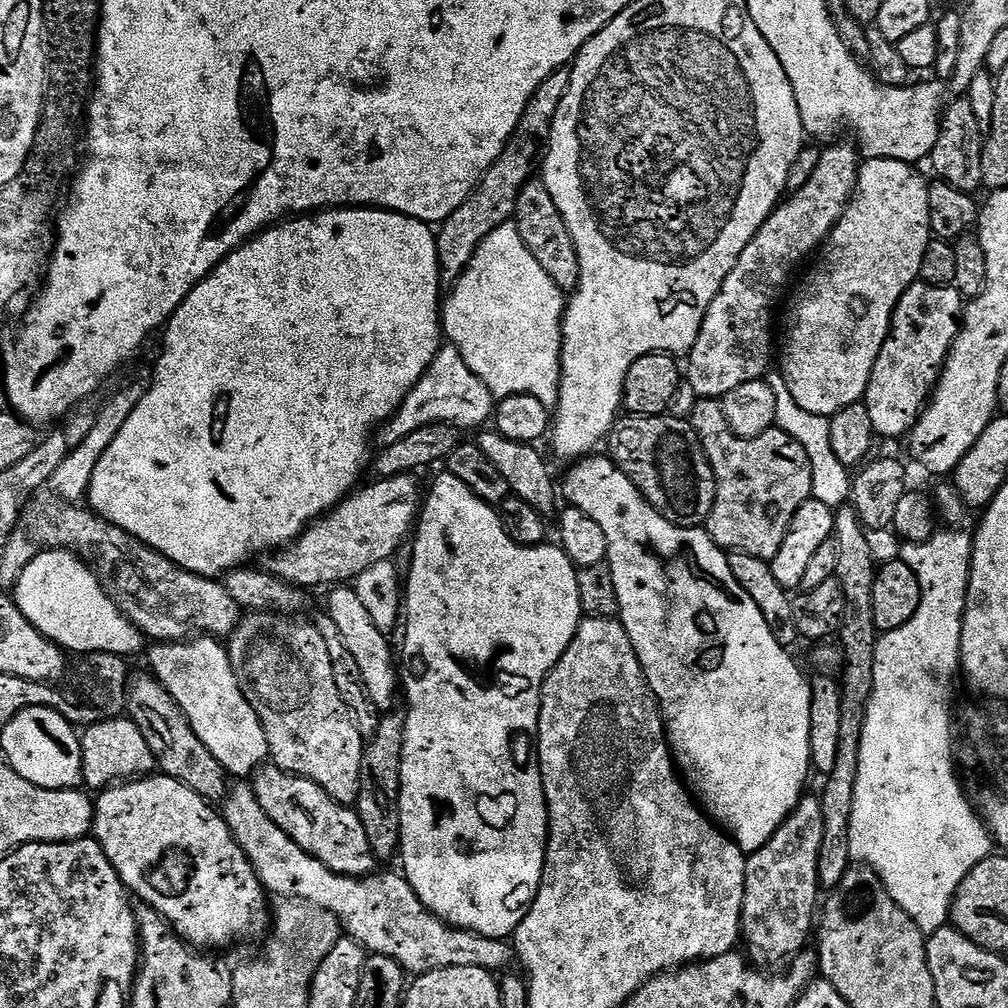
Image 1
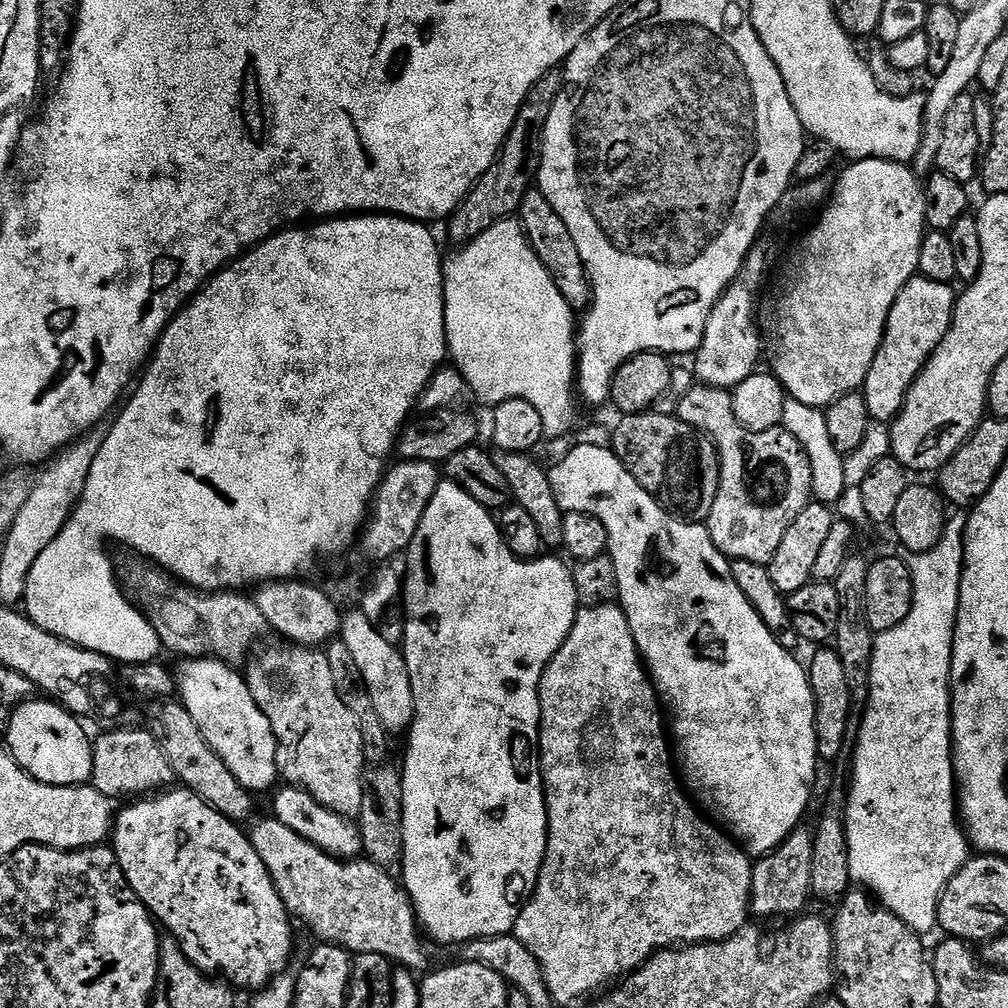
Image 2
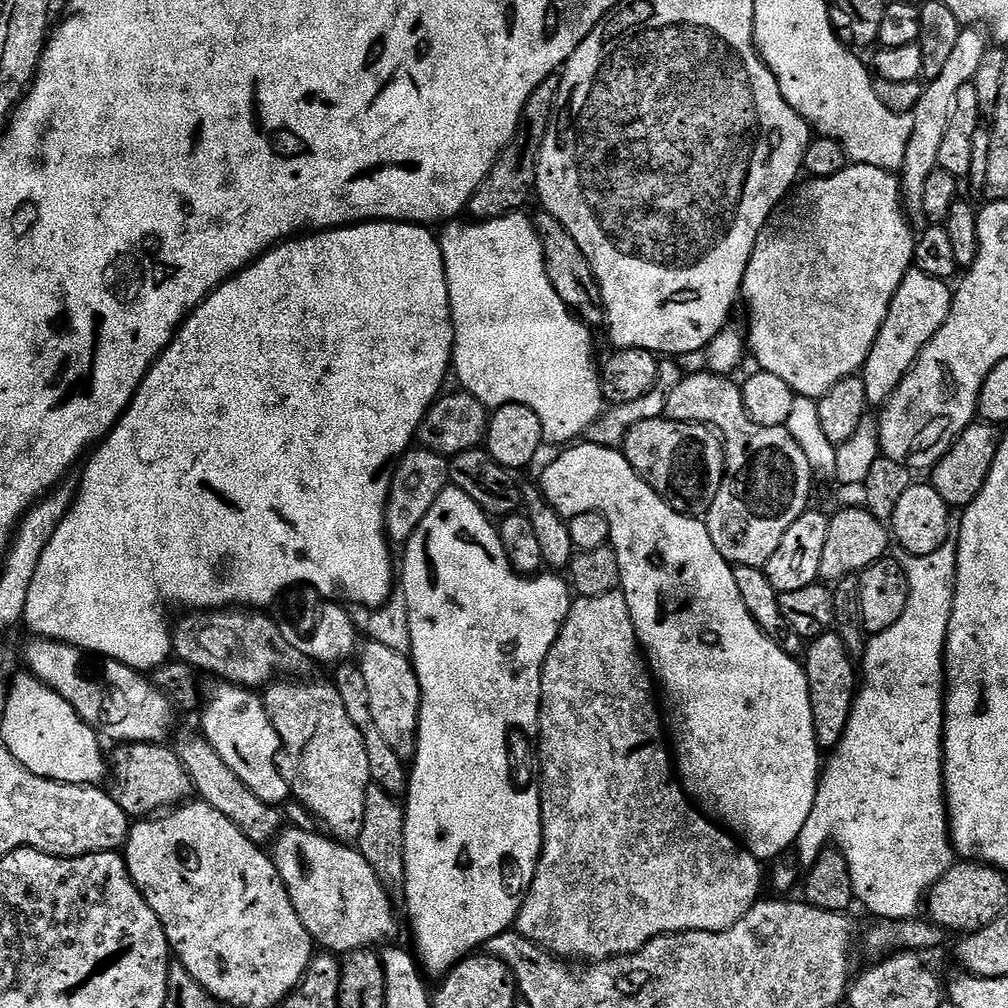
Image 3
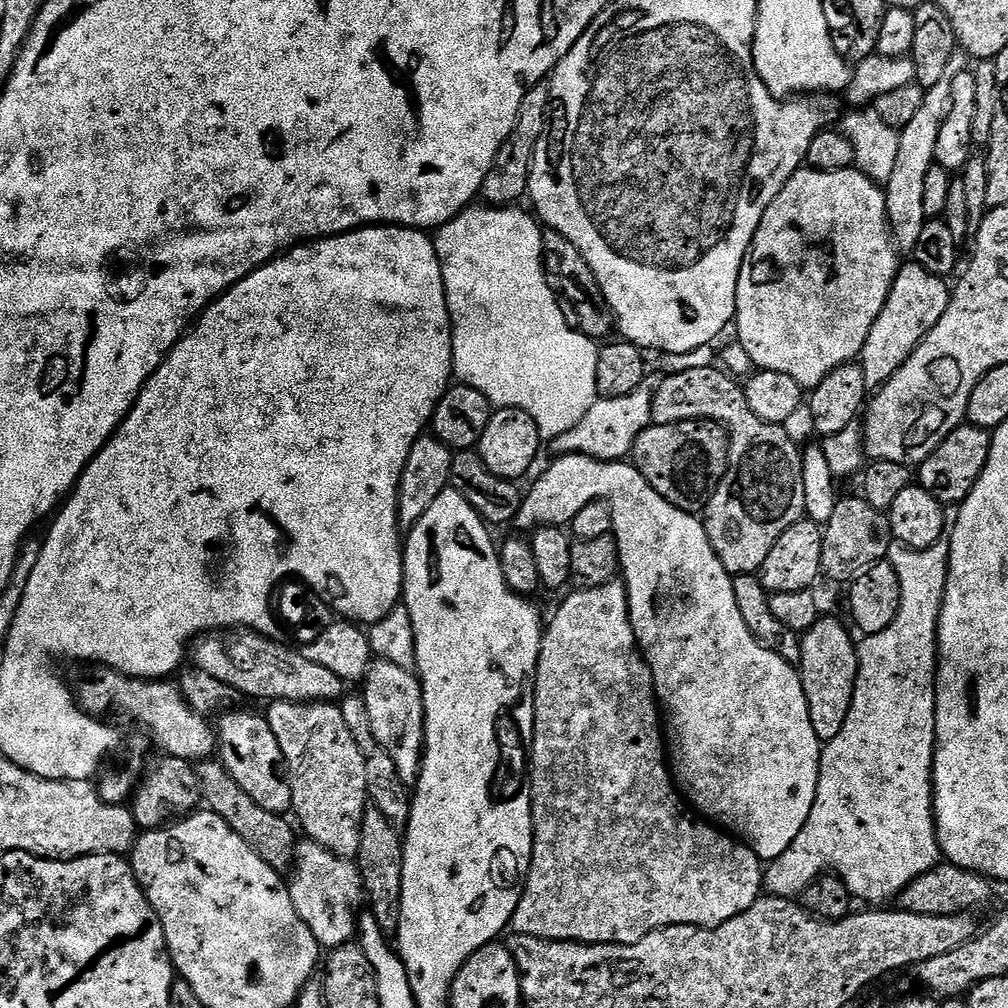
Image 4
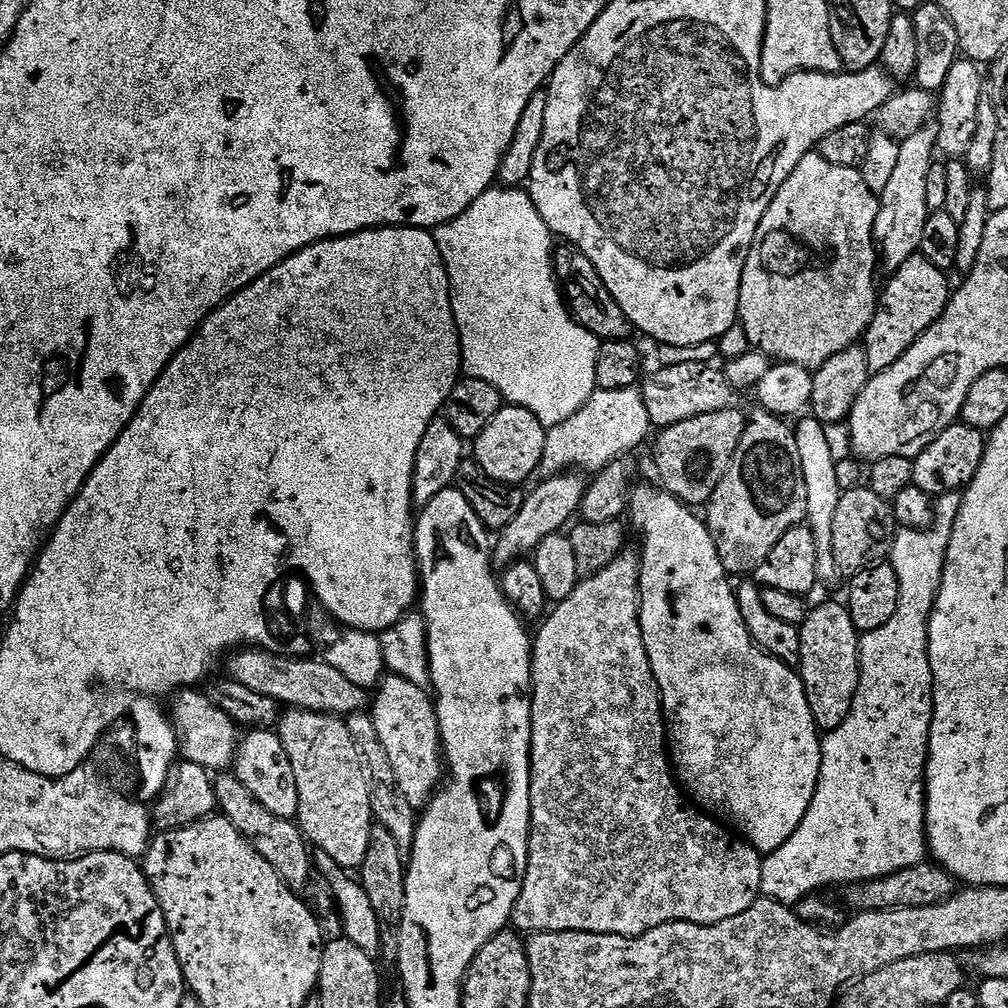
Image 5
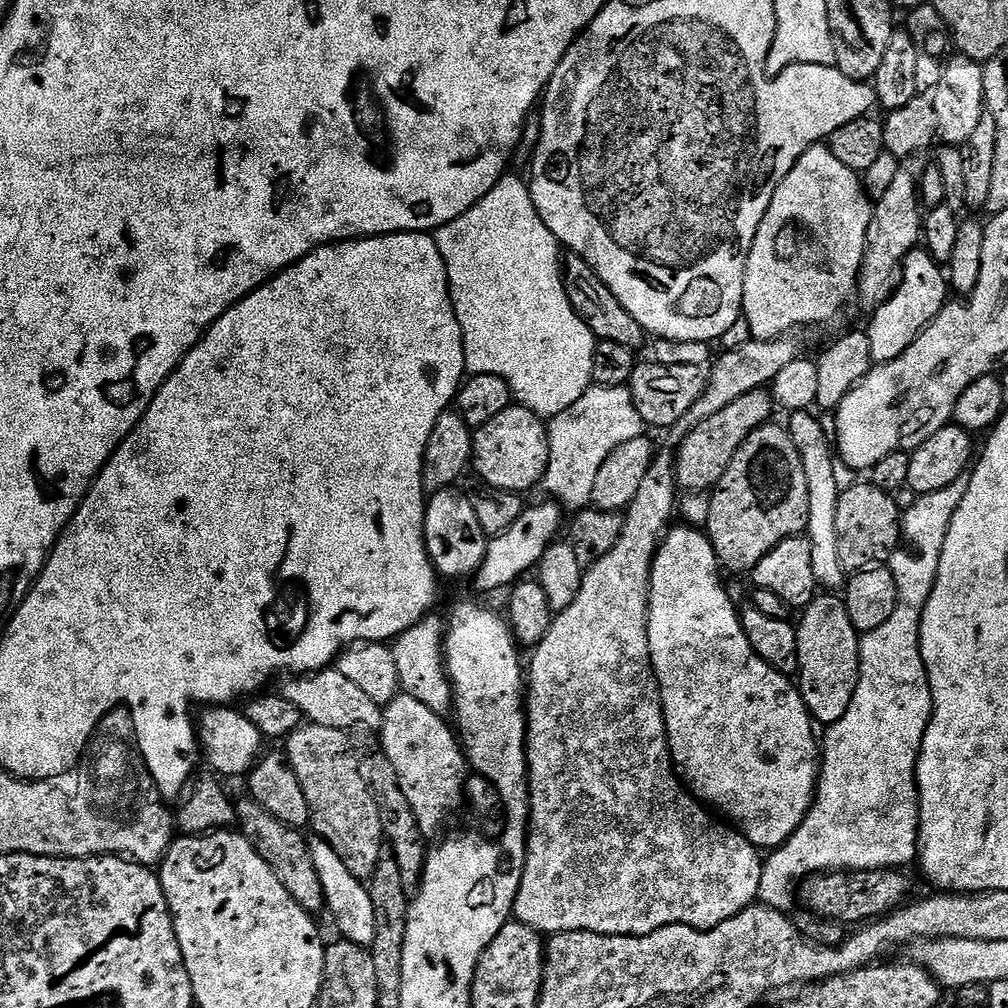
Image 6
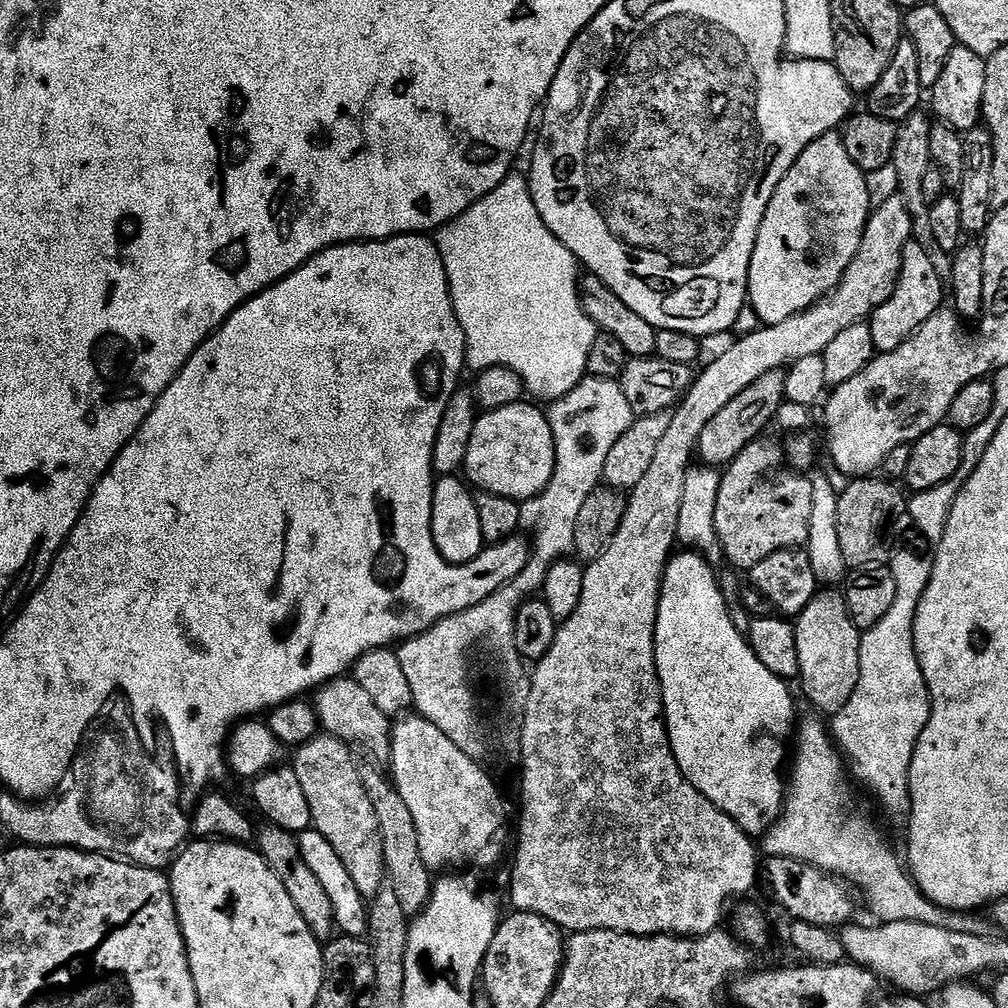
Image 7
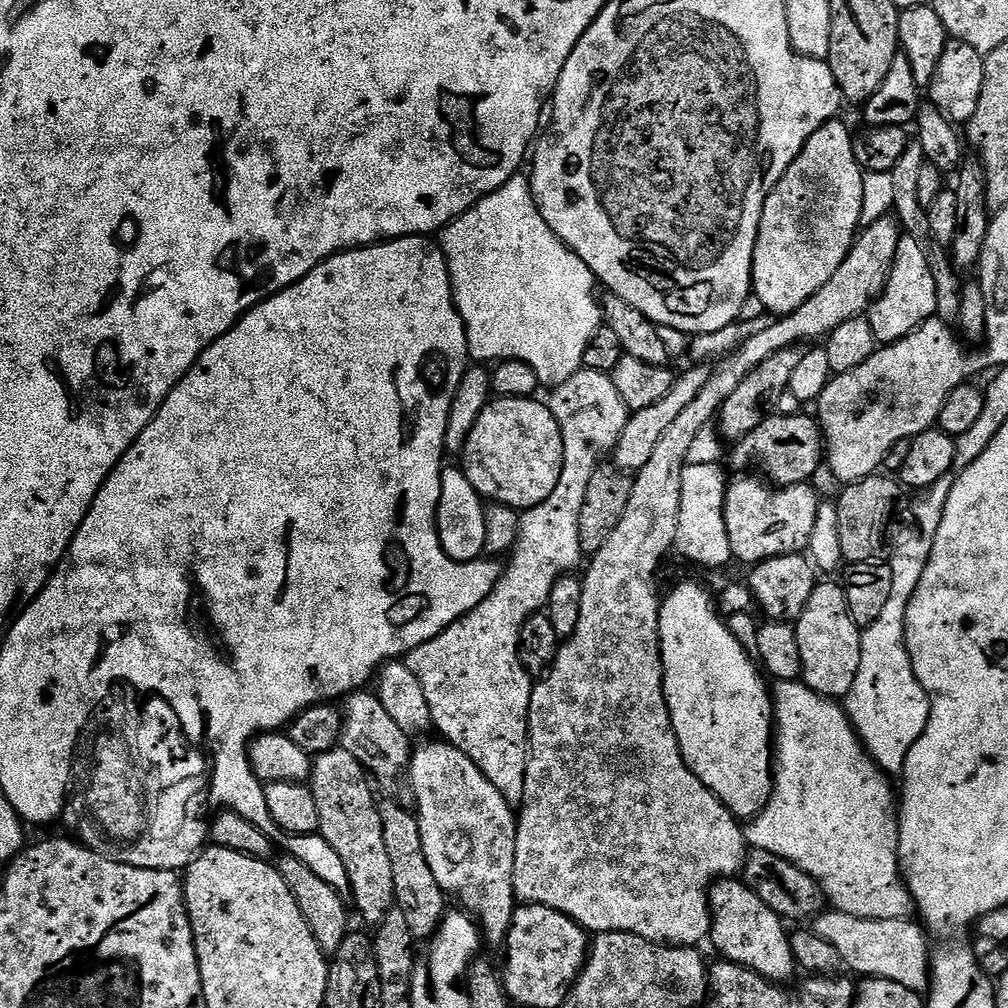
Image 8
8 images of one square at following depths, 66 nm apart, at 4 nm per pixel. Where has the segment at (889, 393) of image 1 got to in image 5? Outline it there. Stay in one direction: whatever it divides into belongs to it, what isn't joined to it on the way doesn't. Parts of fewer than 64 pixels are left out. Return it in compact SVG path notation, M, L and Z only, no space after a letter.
M922 255L911 256L898 266L898 270L887 277L888 285L883 285L878 296L876 313L868 331L862 337L866 350L866 362L870 362L873 374L886 370L914 346L914 342L946 310L950 299L949 277L938 266L926 262Z

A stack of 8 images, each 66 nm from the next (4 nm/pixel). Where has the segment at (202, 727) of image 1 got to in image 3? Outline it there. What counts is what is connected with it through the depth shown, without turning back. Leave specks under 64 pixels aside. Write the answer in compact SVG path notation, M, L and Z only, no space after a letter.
M227 682L219 685L212 692L212 701L205 703L202 708L204 712L204 729L202 735L205 740L222 754L222 762L250 786L262 802L284 806L290 800L290 780L286 775L280 773L276 765L276 755L282 752L282 745L278 738L278 730L270 722L270 718L264 709L264 701L255 691L243 686L229 684Z

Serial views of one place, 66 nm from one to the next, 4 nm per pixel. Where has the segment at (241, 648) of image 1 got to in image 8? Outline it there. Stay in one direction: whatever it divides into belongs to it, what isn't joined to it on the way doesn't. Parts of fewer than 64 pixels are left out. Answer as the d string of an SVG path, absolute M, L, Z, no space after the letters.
M335 747L330 752L323 752L321 756L315 757L312 762L312 774L310 777L310 787L314 794L314 803L318 805L318 822L320 823L319 835L326 840L334 848L342 863L346 868L346 875L349 879L350 900L356 903L356 908L360 911L360 916L369 926L375 926L384 919L385 914L393 907L396 895L394 894L394 874L390 871L390 857L386 854L386 842L382 838L382 818L380 817L380 806L377 797L372 797L374 793L373 785L370 783L370 777L364 768L358 762L358 758L354 758L354 754L350 754L342 747Z

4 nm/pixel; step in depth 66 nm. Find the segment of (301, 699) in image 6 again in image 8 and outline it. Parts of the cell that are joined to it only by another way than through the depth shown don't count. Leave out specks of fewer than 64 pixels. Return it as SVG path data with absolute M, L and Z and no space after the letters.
M361 690L353 692L342 704L342 723L340 726L339 747L344 748L368 773L374 781L375 787L384 794L396 794L406 780L408 762L413 753L413 747L408 746L410 737L397 726L394 718L386 714L386 706L371 691Z

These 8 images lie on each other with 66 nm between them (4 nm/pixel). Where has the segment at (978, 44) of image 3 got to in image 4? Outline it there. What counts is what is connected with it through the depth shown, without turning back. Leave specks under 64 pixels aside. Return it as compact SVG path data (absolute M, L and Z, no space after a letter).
M958 50L954 58L950 58L950 66L946 66L946 74L942 74L942 82L937 82L933 88L924 93L922 107L918 114L914 114L912 121L905 128L899 129L900 142L898 144L898 158L894 171L883 185L888 211L888 226L896 247L901 253L911 253L918 246L918 238L922 234L922 226L930 217L924 209L924 183L926 174L936 163L938 150L938 134L942 134L942 122L946 122L946 114L950 114L952 105L952 80L969 67L970 60L963 51Z

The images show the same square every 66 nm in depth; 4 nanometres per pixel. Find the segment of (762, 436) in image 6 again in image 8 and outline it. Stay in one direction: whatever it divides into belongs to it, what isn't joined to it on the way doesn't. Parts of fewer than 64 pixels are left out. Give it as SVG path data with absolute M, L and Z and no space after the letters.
M752 474L736 479L740 480L733 479L727 485L724 506L731 555L747 566L755 566L775 556L803 553L811 542L815 518L822 503L821 497L816 497L813 485L795 484L782 488L763 479L755 480Z

